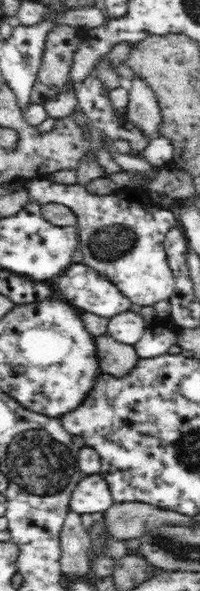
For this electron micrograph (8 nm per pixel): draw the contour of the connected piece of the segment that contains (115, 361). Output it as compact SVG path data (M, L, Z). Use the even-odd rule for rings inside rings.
M101 336L99 338L99 344L97 344L97 340L94 338L94 342L96 342L96 354L97 350L99 350L105 356L103 360L97 360L100 370L104 374L125 376L136 366L137 360L140 360L140 357L135 354L135 348L133 346L123 346L121 342L115 342L111 336Z

